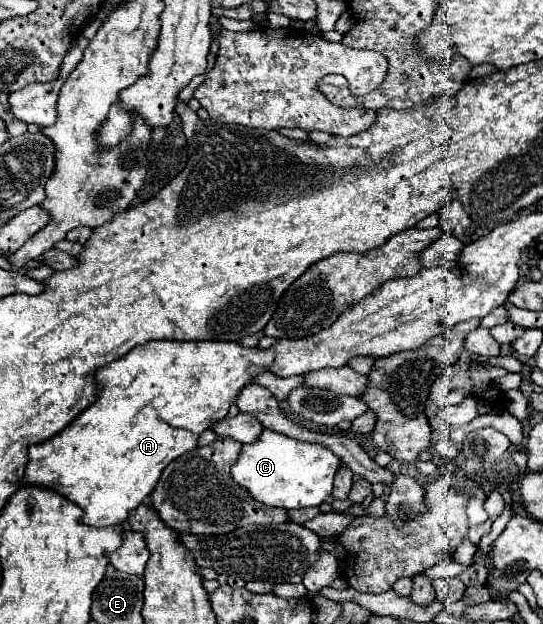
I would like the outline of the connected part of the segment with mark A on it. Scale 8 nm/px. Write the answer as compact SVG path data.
M150 341L144 347L136 347L126 357L116 359L114 363L104 365L102 369L98 369L96 381L98 381L102 393L100 393L98 401L90 409L84 409L66 429L62 429L50 441L36 443L36 445L28 447L28 463L26 463L26 471L24 471L24 477L20 481L20 487L36 485L36 487L46 487L46 489L52 489L52 491L60 493L62 497L70 499L72 503L76 503L84 511L84 515L82 515L82 523L84 525L90 525L90 527L114 527L114 525L120 525L120 523L124 523L128 519L130 511L134 511L150 495L150 491L156 487L156 483L158 483L158 479L162 475L162 469L170 461L180 457L182 453L192 451L198 445L198 435L202 431L210 429L212 421L222 419L228 413L232 401L238 397L240 389L252 377L264 373L266 365L270 365L272 361L274 361L274 351L270 351L270 349L258 349L258 347L248 349L248 347L242 347L238 343L228 343L228 341Z

